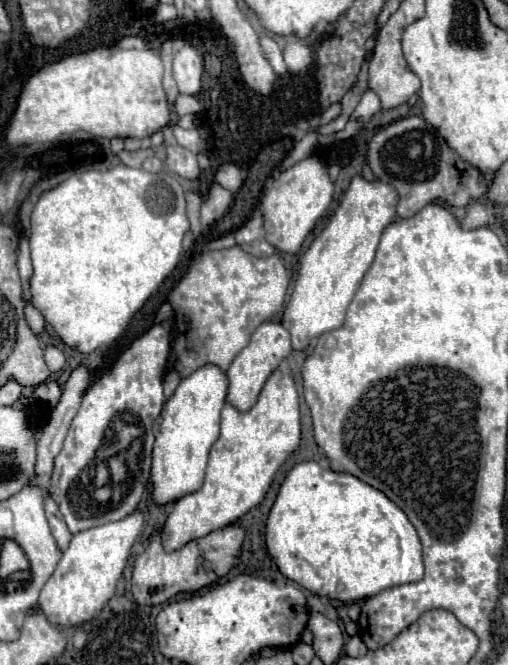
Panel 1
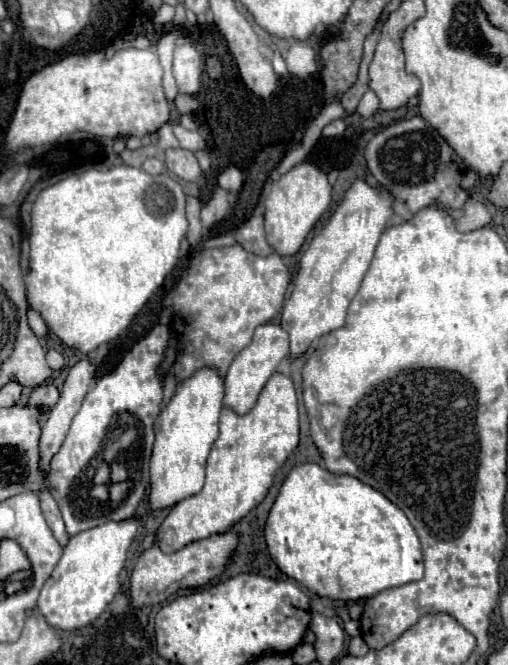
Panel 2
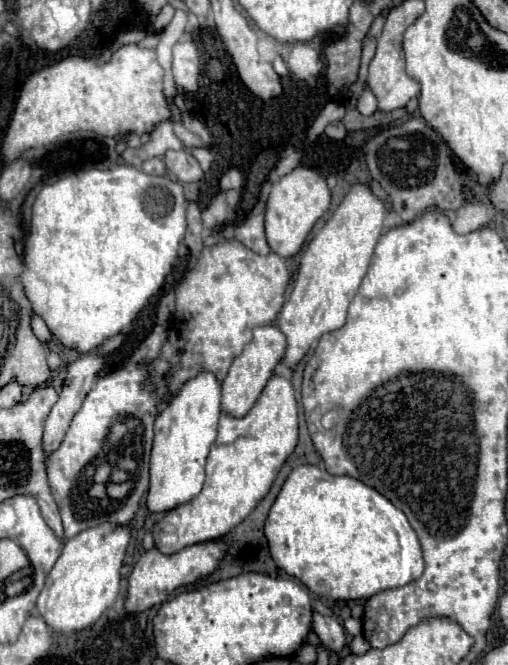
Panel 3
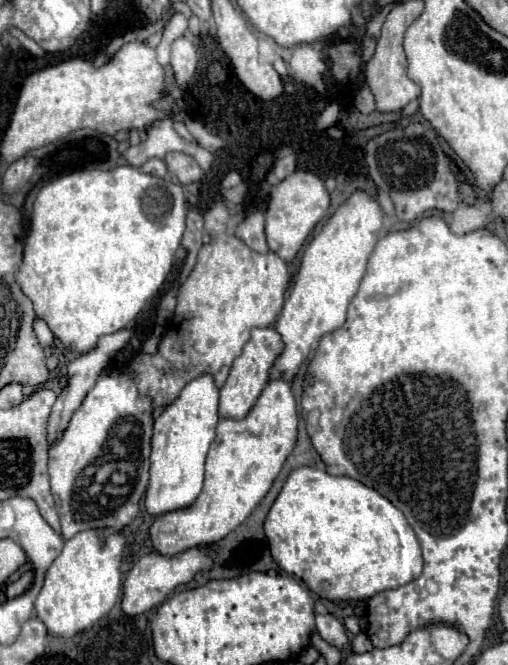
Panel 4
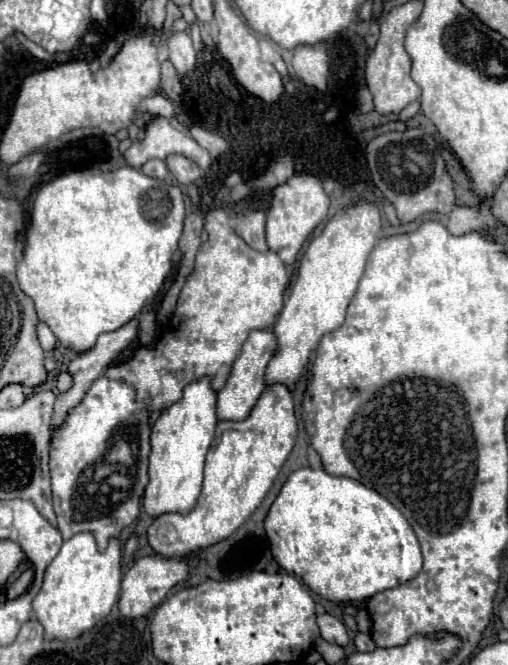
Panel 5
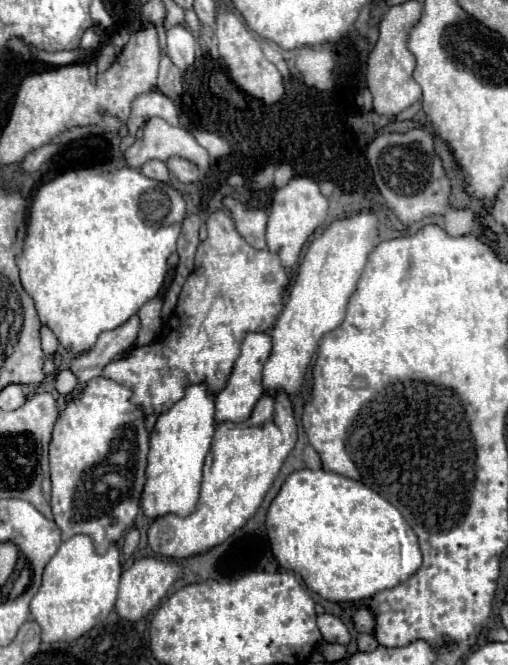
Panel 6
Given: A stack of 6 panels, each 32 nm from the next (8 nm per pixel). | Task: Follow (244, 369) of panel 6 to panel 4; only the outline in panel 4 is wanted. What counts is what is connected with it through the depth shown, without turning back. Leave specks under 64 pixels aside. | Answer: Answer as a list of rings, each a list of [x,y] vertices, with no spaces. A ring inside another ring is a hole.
[[[254,328],[250,334],[250,340],[246,342],[242,354],[234,360],[230,376],[226,384],[220,388],[220,404],[218,404],[218,414],[222,418],[232,418],[232,420],[242,420],[254,402],[258,400],[260,392],[268,384],[268,372],[278,354],[282,352],[282,340],[280,334],[274,328]]]

